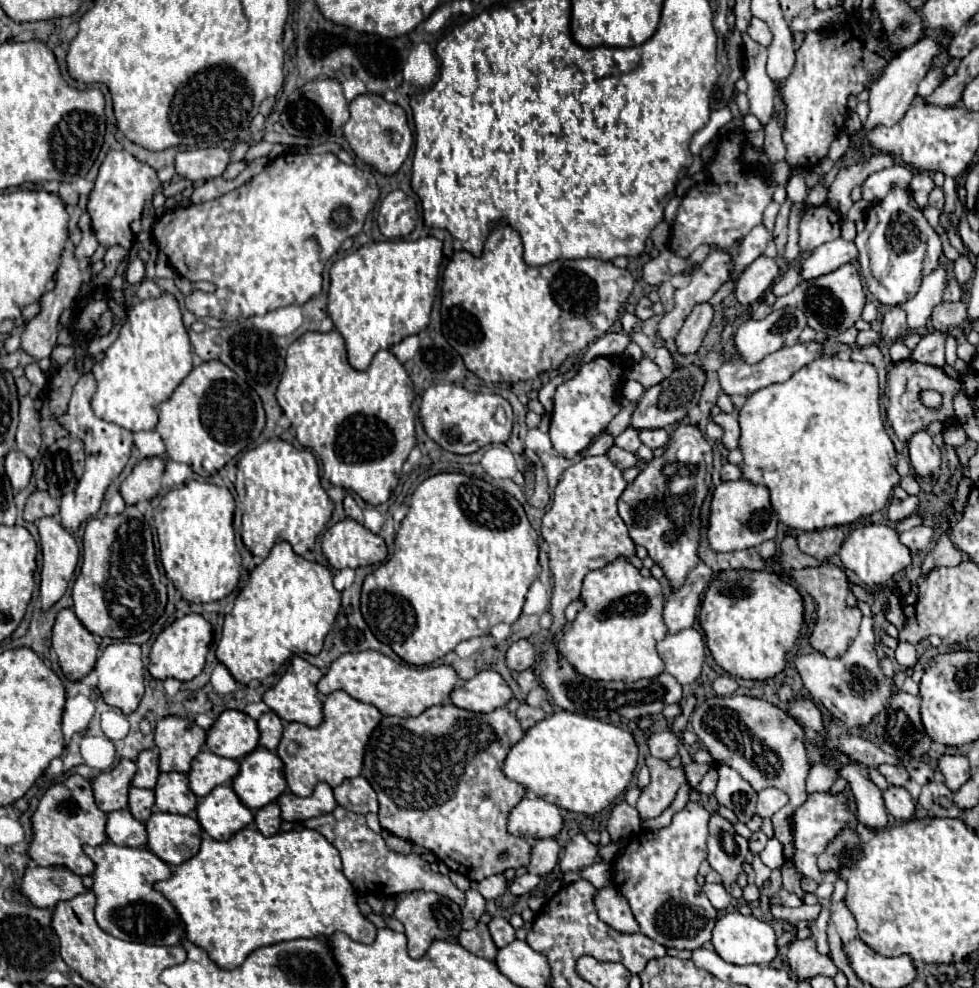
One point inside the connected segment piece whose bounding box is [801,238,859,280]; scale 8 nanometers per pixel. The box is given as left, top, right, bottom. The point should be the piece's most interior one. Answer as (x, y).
(831, 255)

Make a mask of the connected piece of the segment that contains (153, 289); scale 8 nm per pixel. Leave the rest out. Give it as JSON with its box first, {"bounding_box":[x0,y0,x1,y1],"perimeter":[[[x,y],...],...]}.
{"bounding_box":[135,278,161,300],"perimeter":[[[143,278],[143,282],[137,286],[137,292],[135,292],[141,300],[147,300],[147,298],[159,298],[161,296],[161,290],[159,290],[159,286],[153,282],[153,280],[149,280],[149,278]]]}

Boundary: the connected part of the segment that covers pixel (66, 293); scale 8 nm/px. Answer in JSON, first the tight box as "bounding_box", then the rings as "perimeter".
{"bounding_box":[21,244,89,360],"perimeter":[[[69,244],[63,252],[63,262],[57,270],[57,282],[55,282],[55,288],[51,292],[45,292],[41,296],[41,310],[39,314],[29,320],[25,324],[25,330],[21,334],[21,348],[31,354],[35,360],[41,360],[41,358],[47,358],[55,346],[55,340],[57,340],[57,326],[59,326],[59,316],[65,308],[71,308],[77,298],[79,298],[79,288],[83,284],[83,278],[85,278],[85,270],[89,268],[89,258],[85,260],[75,260],[73,258],[73,244]]]}

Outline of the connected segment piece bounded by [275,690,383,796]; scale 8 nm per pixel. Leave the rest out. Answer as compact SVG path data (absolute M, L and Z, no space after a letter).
M335 690L323 700L323 722L317 728L307 728L297 722L287 724L275 750L285 764L287 788L297 796L309 796L317 782L327 782L335 788L345 778L359 776L365 744L381 718L381 712L373 704L359 702L343 690Z

